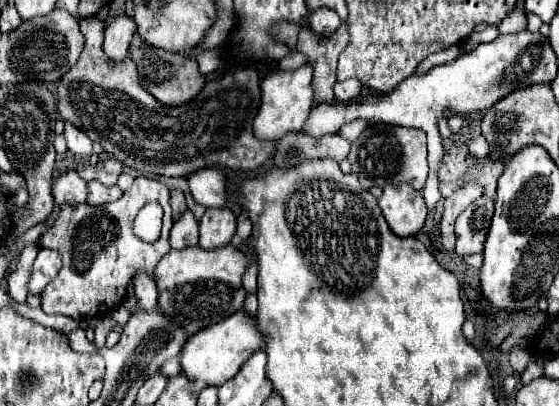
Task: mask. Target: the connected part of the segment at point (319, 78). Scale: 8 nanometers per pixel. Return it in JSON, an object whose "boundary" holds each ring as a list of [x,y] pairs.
{"boundary":[[[346,21],[340,23],[340,29],[336,29],[328,37],[318,37],[310,31],[308,25],[302,25],[298,35],[296,49],[310,57],[310,63],[314,63],[314,105],[316,101],[336,101],[334,99],[334,81],[336,81],[336,63],[338,55],[344,51],[344,47],[350,43]]]}

